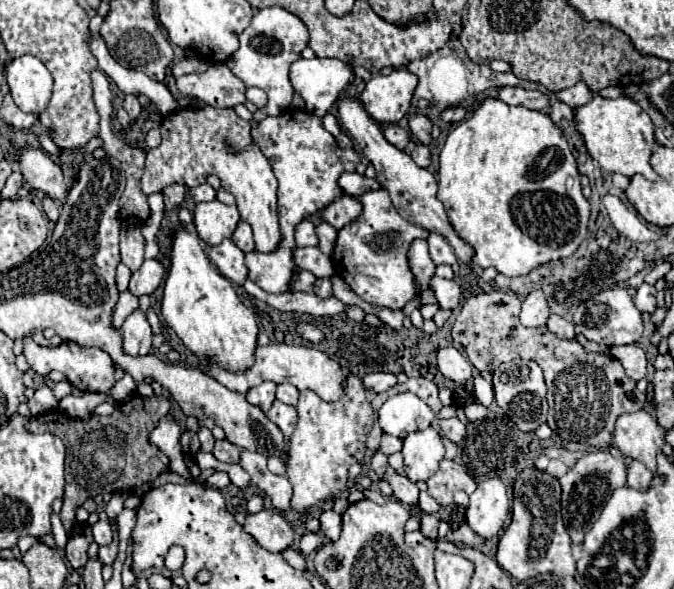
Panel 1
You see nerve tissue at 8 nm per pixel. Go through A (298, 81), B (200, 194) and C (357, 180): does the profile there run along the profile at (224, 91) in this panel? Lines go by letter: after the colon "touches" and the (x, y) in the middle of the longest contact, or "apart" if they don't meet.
A: apart
B: apart
C: apart

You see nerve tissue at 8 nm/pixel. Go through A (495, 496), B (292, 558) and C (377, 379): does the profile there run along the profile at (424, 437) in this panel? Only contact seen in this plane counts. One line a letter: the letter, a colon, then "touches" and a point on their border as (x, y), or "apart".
A: apart
B: apart
C: apart

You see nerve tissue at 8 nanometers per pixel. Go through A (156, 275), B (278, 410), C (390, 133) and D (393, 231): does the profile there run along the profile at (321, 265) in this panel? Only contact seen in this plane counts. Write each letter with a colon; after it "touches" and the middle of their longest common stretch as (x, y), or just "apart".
A: apart
B: apart
C: apart
D: touches (333, 264)

